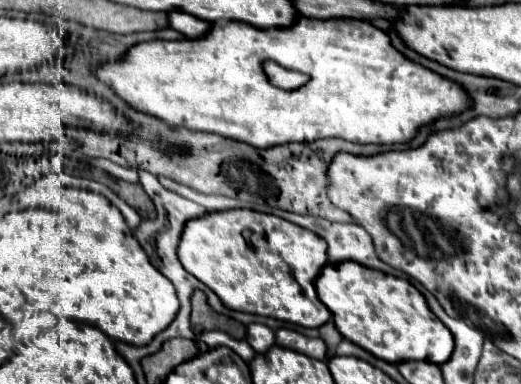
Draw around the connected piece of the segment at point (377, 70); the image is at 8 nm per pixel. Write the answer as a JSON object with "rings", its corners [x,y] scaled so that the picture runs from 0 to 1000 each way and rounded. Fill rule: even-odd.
{"rings":[[[574,44],[562,65],[555,70],[532,70],[532,76],[493,76],[486,65],[474,60],[459,60],[459,55],[413,55],[401,76],[401,86],[393,86],[382,102],[344,102],[344,107],[278,107],[278,112],[263,112],[251,128],[244,128],[244,138],[228,154],[228,159],[209,159],[190,169],[182,185],[182,201],[202,216],[205,227],[213,227],[221,237],[221,247],[228,247],[248,279],[255,279],[259,289],[282,294],[290,305],[309,310],[313,320],[321,320],[324,331],[359,331],[367,341],[393,341],[393,346],[413,346],[436,362],[451,362],[497,388],[512,388],[524,378],[543,378],[543,372],[562,372],[562,367],[608,367],[608,362],[624,362],[624,357],[655,357],[678,372],[777,372],[785,367],[800,336],[808,326],[816,326],[820,315],[831,315],[835,305],[846,305],[850,294],[885,294],[889,284],[896,284],[896,253],[889,253],[889,232],[881,232],[881,221],[866,221],[866,211],[850,211],[846,201],[835,201],[835,190],[827,190],[823,180],[812,180],[808,169],[797,169],[793,159],[781,159],[781,148],[774,148],[762,128],[754,128],[754,117],[747,112],[747,96],[727,81],[724,70],[708,65],[704,55],[689,55],[689,49],[589,49],[589,44]],[[509,154],[524,154],[536,169],[562,180],[562,185],[578,185],[585,195],[593,195],[593,216],[566,232],[566,237],[543,237],[536,227],[524,227],[509,190],[501,164]]]}

